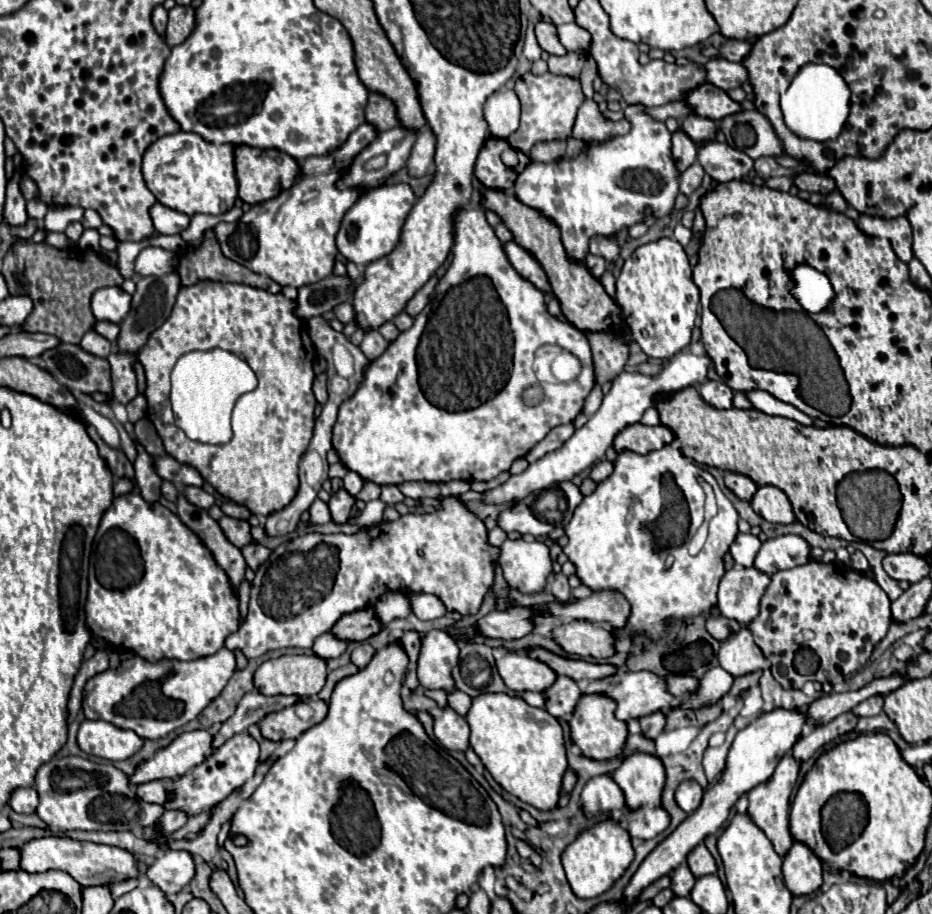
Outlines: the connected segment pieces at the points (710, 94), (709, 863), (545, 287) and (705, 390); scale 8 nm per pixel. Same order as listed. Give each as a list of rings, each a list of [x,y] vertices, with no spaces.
[[[702,84],[700,88],[692,90],[686,98],[688,104],[692,104],[694,112],[698,116],[708,116],[716,122],[724,120],[730,114],[742,112],[742,106],[738,102],[734,102],[726,92],[720,92],[720,88],[716,88],[714,84]]]
[[[700,842],[686,858],[688,868],[692,870],[692,874],[696,876],[706,876],[706,874],[716,874],[716,862],[712,858],[712,854],[708,852],[708,848],[704,846],[704,842]]]
[[[516,242],[504,244],[504,250],[506,250],[506,254],[508,254],[510,264],[516,268],[516,272],[518,272],[520,276],[524,276],[526,280],[530,280],[530,282],[532,282],[536,288],[540,288],[542,292],[552,294],[552,286],[550,286],[550,282],[548,282],[548,276],[546,276],[544,268],[536,262],[536,258],[534,258],[528,250],[524,250],[522,246],[518,246]]]
[[[708,380],[700,386],[700,396],[714,408],[732,408],[734,392],[724,382]]]

